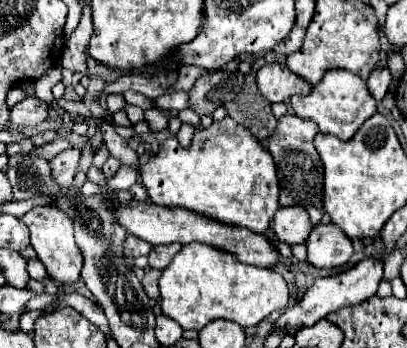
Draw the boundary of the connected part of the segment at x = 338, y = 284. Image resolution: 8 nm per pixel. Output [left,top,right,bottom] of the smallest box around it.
[274,258,382,332]

